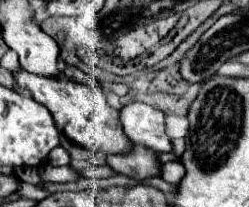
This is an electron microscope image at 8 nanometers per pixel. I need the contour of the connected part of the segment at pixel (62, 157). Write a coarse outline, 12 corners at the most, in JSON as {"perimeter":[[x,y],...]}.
{"perimeter":[[61,145],[48,155],[48,162],[54,167],[68,165],[68,152]]}

